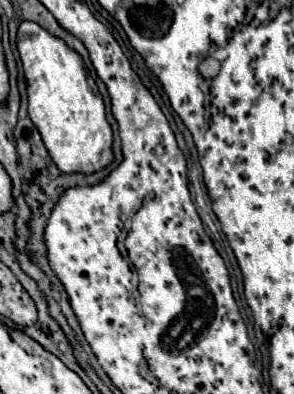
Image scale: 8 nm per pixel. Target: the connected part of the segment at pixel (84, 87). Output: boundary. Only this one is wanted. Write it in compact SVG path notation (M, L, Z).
M35 21L19 25L17 51L27 81L29 117L39 129L55 165L63 173L93 173L109 165L113 159L113 133L105 121L101 93L87 73L81 55Z

